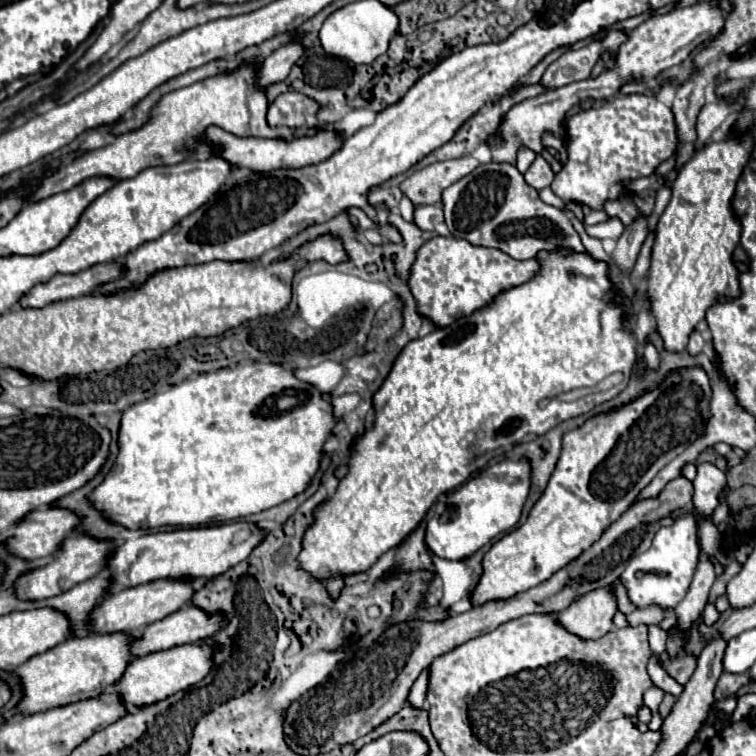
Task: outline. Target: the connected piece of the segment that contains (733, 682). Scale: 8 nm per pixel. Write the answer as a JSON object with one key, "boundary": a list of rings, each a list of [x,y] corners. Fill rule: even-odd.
{"boundary":[[[723,673],[719,677],[719,681],[717,681],[717,687],[715,687],[715,699],[721,701],[721,699],[725,699],[729,695],[735,695],[745,685],[745,681],[749,681],[745,675],[733,677],[731,673]]]}

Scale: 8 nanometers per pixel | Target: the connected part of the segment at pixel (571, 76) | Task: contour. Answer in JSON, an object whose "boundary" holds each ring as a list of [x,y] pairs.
{"boundary":[[[613,29],[603,41],[595,41],[587,47],[563,53],[557,61],[553,61],[545,69],[539,85],[543,85],[549,91],[549,89],[559,89],[569,83],[587,79],[591,75],[591,69],[597,63],[599,55],[607,49],[619,49],[619,45],[625,43],[625,37],[627,37],[625,33],[621,33],[619,29]]]}

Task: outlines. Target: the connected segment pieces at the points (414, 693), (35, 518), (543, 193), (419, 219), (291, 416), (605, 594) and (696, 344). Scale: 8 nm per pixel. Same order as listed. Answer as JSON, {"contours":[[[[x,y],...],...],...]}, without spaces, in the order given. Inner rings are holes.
{"contours":[[[[427,668],[421,672],[421,675],[417,678],[417,681],[413,684],[411,692],[408,697],[408,702],[411,706],[419,709],[423,709],[425,706],[425,695],[427,692],[429,675]]],[[[43,505],[31,513],[27,513],[19,523],[13,535],[7,537],[5,541],[5,549],[13,555],[13,557],[21,557],[25,561],[45,561],[49,559],[53,553],[57,553],[57,545],[61,545],[61,541],[65,539],[65,535],[73,533],[73,527],[79,523],[79,517],[73,515],[67,509],[59,509],[55,505]]],[[[545,187],[545,189],[541,189],[539,191],[539,197],[547,203],[547,205],[553,205],[553,207],[557,207],[557,209],[561,209],[561,211],[565,211],[565,203],[549,189],[549,187]]],[[[421,205],[415,207],[415,223],[423,231],[433,231],[435,225],[443,223],[443,207],[439,205]]],[[[249,363],[249,365],[237,365],[233,369],[219,369],[215,373],[205,373],[205,375],[199,375],[191,381],[183,381],[181,385],[175,385],[165,393],[153,395],[153,397],[125,409],[125,413],[121,415],[121,423],[119,423],[119,437],[117,437],[119,453],[117,453],[115,465],[111,467],[111,471],[107,473],[103,483],[99,483],[87,495],[87,501],[93,505],[93,509],[97,509],[101,515],[105,515],[107,521],[117,523],[125,529],[155,529],[161,525],[203,527],[203,525],[215,525],[215,523],[225,523],[225,521],[233,521],[239,517],[247,517],[247,515],[265,511],[269,507],[275,507],[275,505],[295,497],[297,493],[305,491],[305,487],[309,485],[311,477],[315,475],[315,471],[319,467],[323,441],[331,435],[333,427],[335,427],[335,419],[331,413],[331,403],[315,387],[299,381],[293,371],[283,369],[281,365]]],[[[597,589],[597,593],[587,593],[585,597],[581,597],[581,601],[575,601],[573,605],[569,605],[569,609],[565,609],[565,613],[559,613],[557,623],[567,633],[577,635],[583,641],[595,641],[613,629],[611,619],[615,615],[615,611],[617,611],[617,601],[615,601],[613,593],[607,589]]],[[[693,331],[689,337],[689,345],[687,345],[687,353],[689,355],[699,355],[701,351],[705,351],[705,341],[701,337],[699,331]]]]}

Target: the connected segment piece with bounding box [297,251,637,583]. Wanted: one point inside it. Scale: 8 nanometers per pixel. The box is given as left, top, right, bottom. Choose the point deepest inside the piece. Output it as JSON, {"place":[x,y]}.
{"place":[460,396]}

